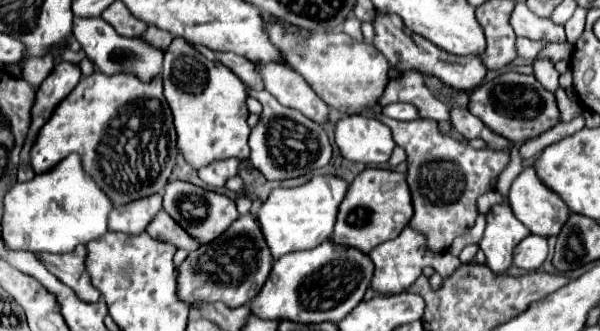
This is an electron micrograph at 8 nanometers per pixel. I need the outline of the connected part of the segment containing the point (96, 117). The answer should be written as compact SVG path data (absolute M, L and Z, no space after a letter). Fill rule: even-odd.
M96 71L82 77L72 95L60 101L48 123L40 129L30 151L32 167L36 173L46 173L70 153L82 157L86 173L94 177L114 205L160 193L178 155L172 115L162 95L162 79L154 77L150 83L144 83L130 73L104 75ZM148 103L158 103L160 109L150 113Z

